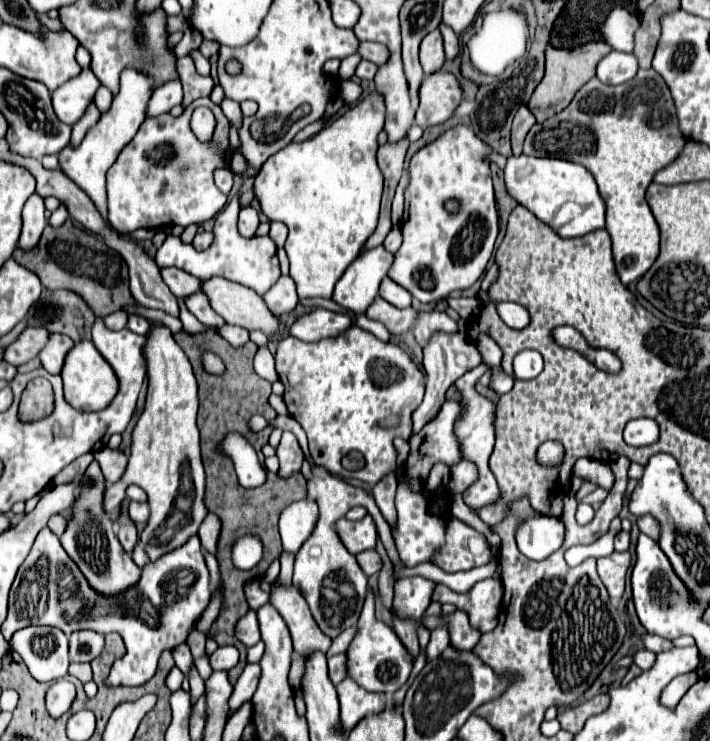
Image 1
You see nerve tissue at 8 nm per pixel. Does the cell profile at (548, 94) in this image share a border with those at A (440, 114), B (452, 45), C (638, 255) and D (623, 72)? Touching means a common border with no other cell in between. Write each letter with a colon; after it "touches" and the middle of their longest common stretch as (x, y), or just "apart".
A: apart
B: apart
C: touches (568, 105)
D: touches (600, 59)

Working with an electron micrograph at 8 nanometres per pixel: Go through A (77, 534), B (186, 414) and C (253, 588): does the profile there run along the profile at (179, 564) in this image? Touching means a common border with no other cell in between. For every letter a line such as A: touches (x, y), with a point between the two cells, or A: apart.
A: touches (89, 583)
B: touches (174, 549)
C: apart

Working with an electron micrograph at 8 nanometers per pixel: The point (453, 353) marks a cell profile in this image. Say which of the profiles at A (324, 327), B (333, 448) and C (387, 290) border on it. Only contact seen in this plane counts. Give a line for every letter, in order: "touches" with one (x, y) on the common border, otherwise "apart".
A: apart
B: touches (422, 399)
C: apart

